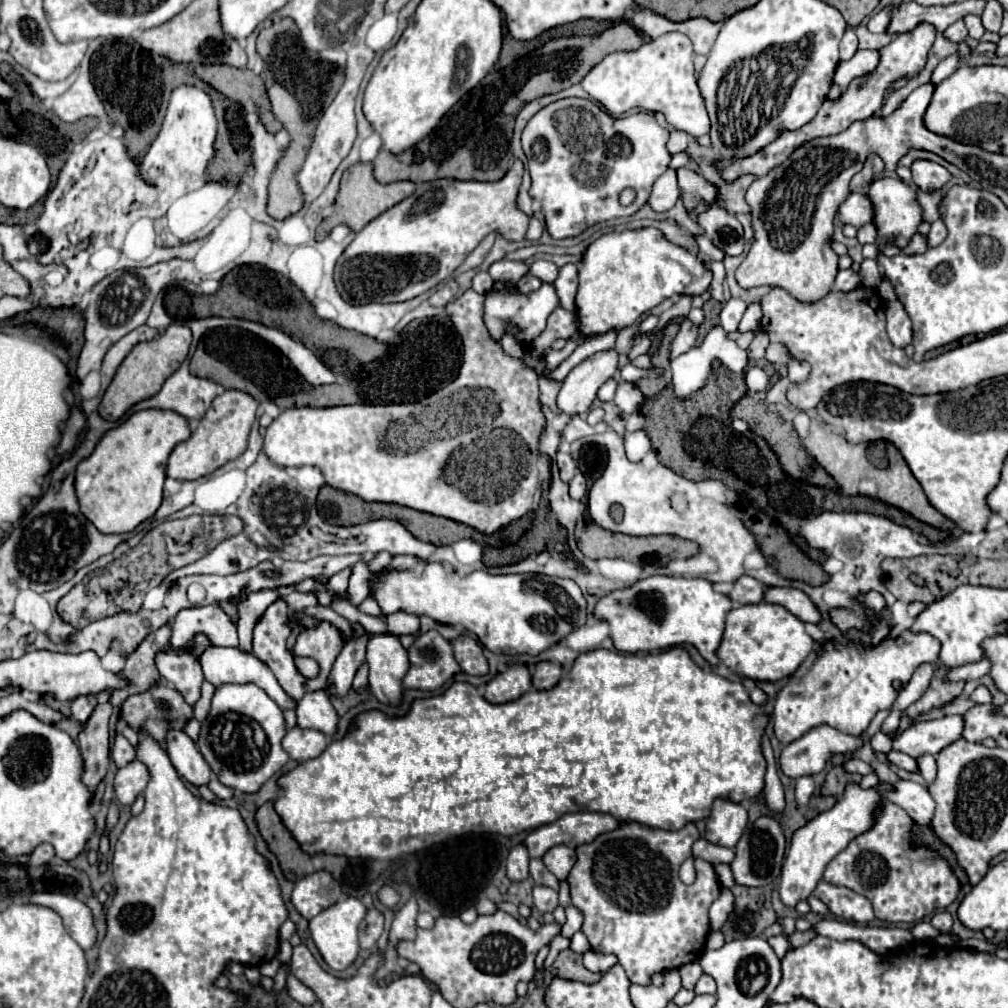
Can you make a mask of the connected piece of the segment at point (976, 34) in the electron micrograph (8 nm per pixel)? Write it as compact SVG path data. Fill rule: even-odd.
M973 14L967 16L965 26L967 26L967 30L969 30L969 36L975 38L975 40L979 40L979 38L983 36L983 32L985 32L985 28L983 28L983 24L981 24L981 18L979 18L979 16L973 16Z

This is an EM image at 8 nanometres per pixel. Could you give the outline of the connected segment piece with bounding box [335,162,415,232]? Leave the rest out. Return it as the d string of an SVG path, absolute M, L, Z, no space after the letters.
M359 162L355 166L351 166L347 172L343 172L341 178L341 190L337 194L335 200L335 222L345 222L353 232L359 232L367 222L371 222L373 218L377 218L383 210L395 206L397 202L401 202L403 198L411 196L415 190L415 184L405 180L405 182L393 182L393 184L381 184L373 178L373 164L369 162Z

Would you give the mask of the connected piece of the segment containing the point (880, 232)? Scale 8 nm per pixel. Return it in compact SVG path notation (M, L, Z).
M881 178L881 180L873 180L869 184L867 196L871 198L871 204L875 210L873 224L877 228L877 240L893 244L893 246L903 250L911 242L919 224L923 222L923 208L917 202L917 192L909 184L901 182L899 178L895 178L895 180Z

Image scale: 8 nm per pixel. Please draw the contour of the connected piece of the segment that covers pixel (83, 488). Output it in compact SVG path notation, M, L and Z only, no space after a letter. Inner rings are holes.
M139 410L131 414L123 424L117 428L107 430L107 434L99 440L95 450L91 452L89 458L79 462L77 472L75 472L75 492L77 500L81 506L81 512L85 518L101 532L101 534L111 534L111 532L131 532L135 530L141 522L149 520L163 496L163 482L165 482L165 468L167 468L167 458L171 450L187 440L191 436L189 422L181 414L175 414L173 410Z

